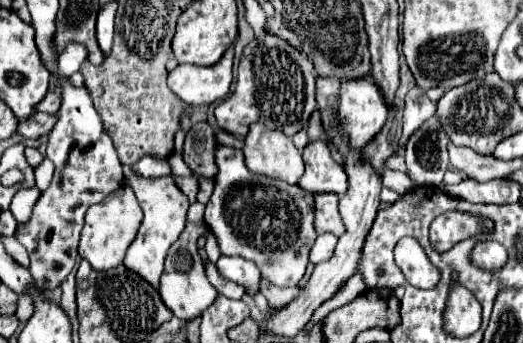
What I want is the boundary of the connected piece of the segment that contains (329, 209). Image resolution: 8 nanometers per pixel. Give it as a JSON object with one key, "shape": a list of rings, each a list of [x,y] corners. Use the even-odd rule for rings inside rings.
{"shape":[[[335,193],[315,195],[315,229],[317,233],[333,233],[337,237],[343,235],[345,227],[337,209],[339,197]]]}

